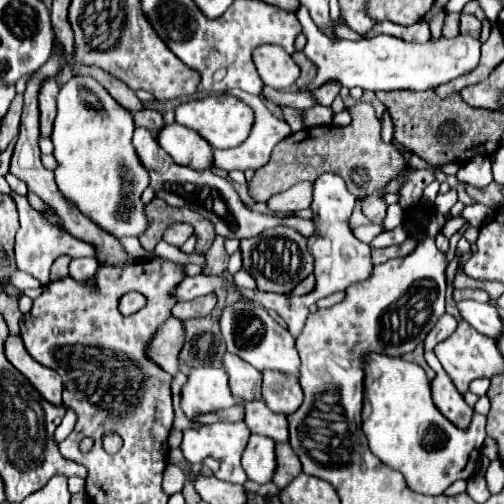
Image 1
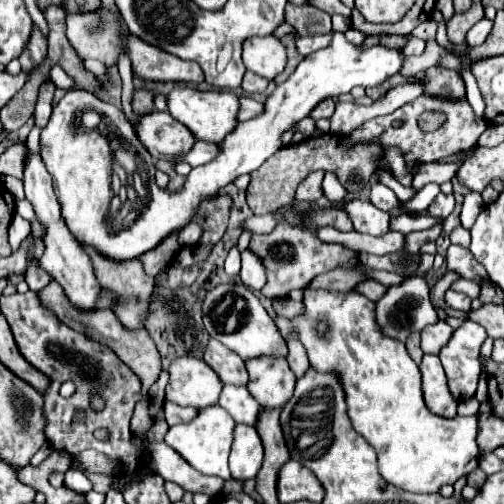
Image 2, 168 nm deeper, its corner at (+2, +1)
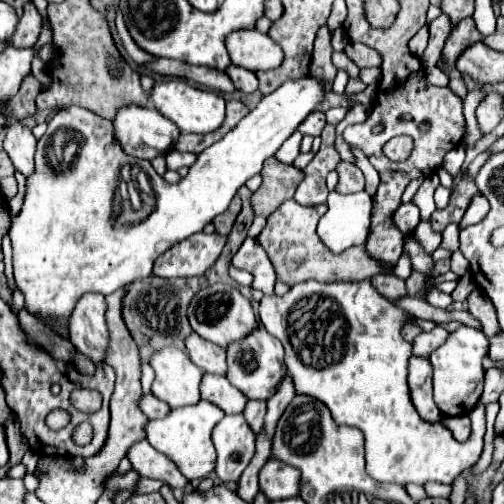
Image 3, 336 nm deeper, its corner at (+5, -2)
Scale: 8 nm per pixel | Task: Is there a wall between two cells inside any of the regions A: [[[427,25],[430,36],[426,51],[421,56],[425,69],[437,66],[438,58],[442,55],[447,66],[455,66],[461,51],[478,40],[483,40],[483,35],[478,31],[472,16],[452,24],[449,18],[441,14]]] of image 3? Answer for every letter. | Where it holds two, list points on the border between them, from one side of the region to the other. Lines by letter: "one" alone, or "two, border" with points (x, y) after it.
A: two, border (454, 24), (447, 34), (442, 47), (442, 54)

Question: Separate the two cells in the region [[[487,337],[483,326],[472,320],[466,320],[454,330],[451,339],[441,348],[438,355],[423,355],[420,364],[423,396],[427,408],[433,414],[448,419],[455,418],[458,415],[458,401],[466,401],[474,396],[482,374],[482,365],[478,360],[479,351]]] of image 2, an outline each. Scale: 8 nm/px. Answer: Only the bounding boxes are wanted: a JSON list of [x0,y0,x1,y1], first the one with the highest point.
[[438,320,487,401],[420,354,458,418]]

